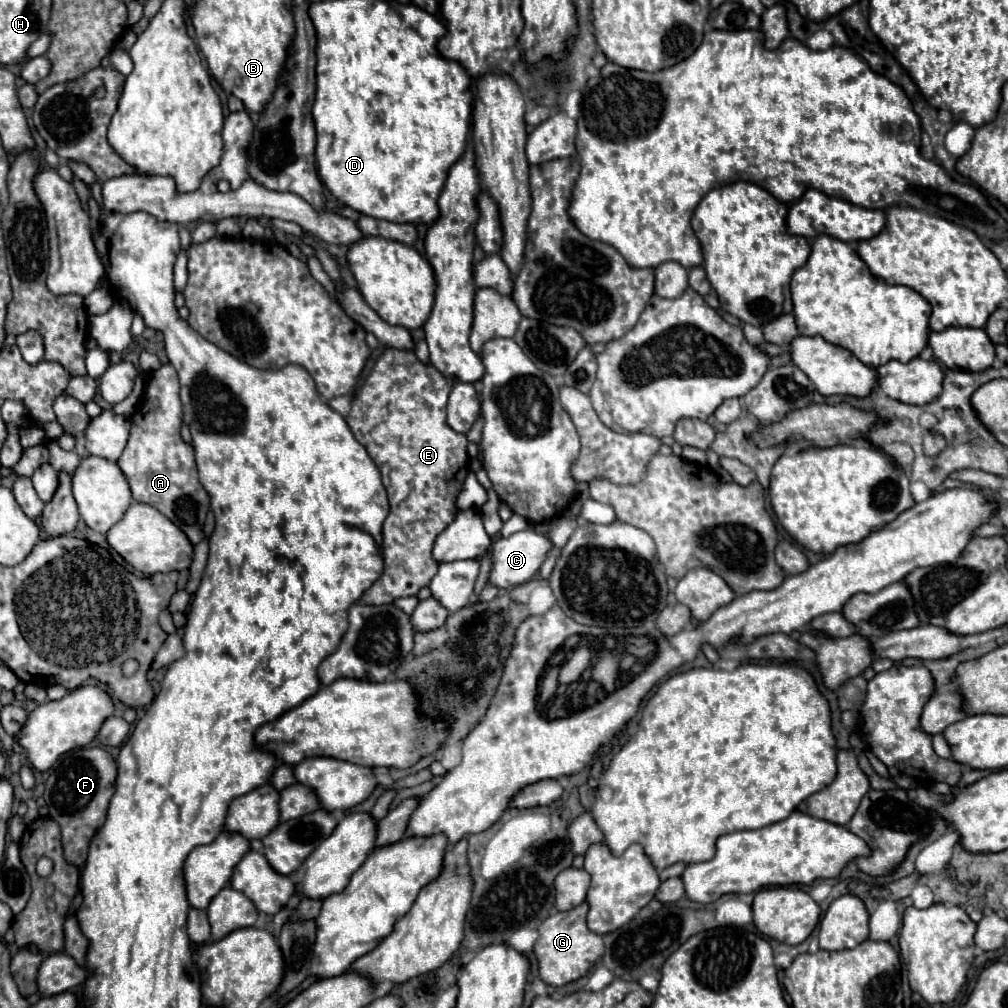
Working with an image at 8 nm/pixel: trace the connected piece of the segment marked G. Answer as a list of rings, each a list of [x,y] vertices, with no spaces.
[[[582,905],[566,913],[558,911],[558,913],[548,915],[540,923],[538,935],[540,937],[534,943],[534,955],[538,959],[538,973],[542,981],[552,987],[562,987],[562,985],[568,985],[570,981],[584,977],[604,953],[602,937],[598,933],[592,933],[586,927],[586,911]]]

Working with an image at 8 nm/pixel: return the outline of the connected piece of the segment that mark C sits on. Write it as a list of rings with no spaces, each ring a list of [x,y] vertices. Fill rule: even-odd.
[[[534,529],[520,531],[510,537],[500,537],[498,541],[494,541],[492,551],[490,551],[492,553],[492,571],[490,571],[488,583],[498,589],[510,589],[510,587],[530,581],[534,577],[534,573],[538,573],[538,569],[550,549],[552,549],[552,543],[542,533],[536,533]]]

